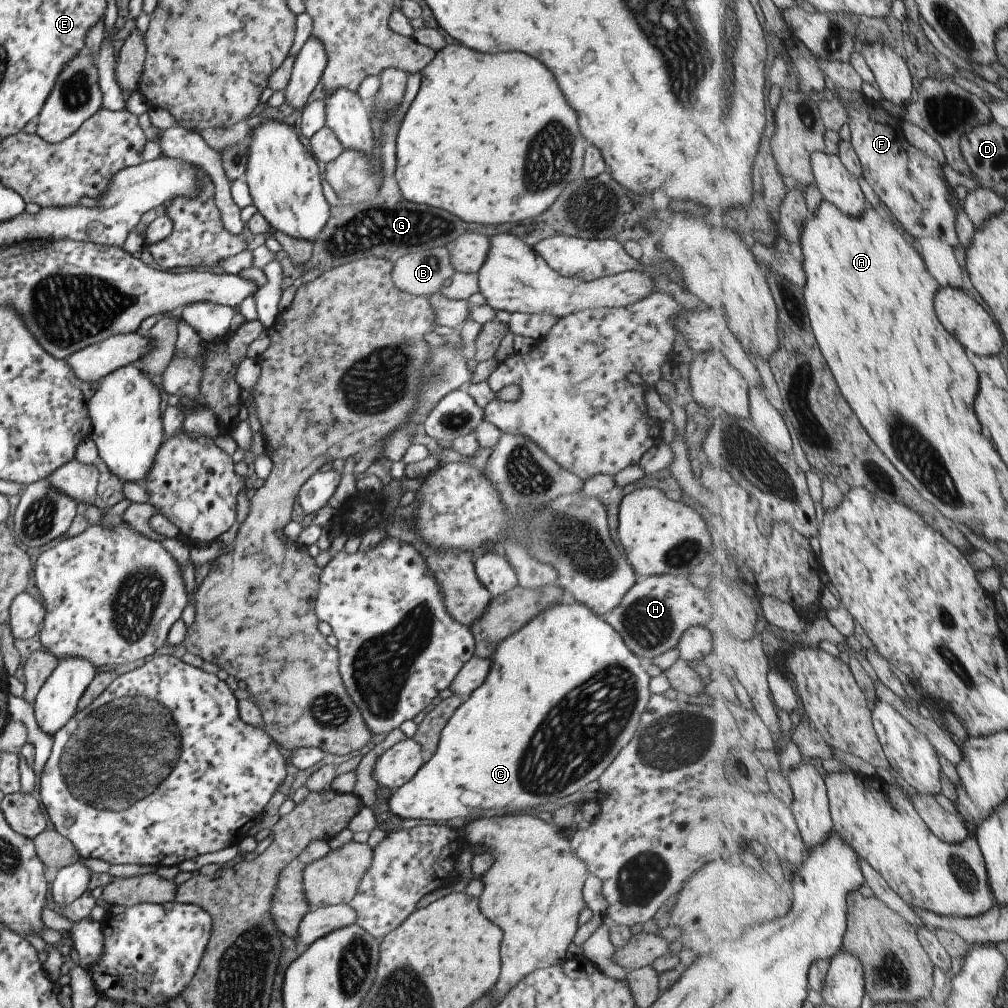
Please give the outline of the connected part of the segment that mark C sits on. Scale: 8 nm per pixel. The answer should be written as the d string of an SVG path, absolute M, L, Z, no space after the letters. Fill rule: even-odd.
M569 597L558 601L557 605L544 609L541 615L527 622L518 632L503 640L499 646L493 650L491 656L490 670L485 681L476 690L463 699L462 704L455 710L449 718L445 727L438 737L438 744L433 754L425 759L420 770L406 784L397 788L389 798L388 806L391 813L401 817L403 820L431 820L431 822L449 822L457 818L471 816L477 810L501 810L510 811L511 808L522 809L526 807L541 806L543 804L553 804L561 798L565 798L590 782L598 780L601 774L612 764L613 758L629 742L640 715L645 710L650 693L647 690L649 676L646 673L645 664L637 656L634 656L621 641L621 638L603 621L588 610L585 606L573 602Z

